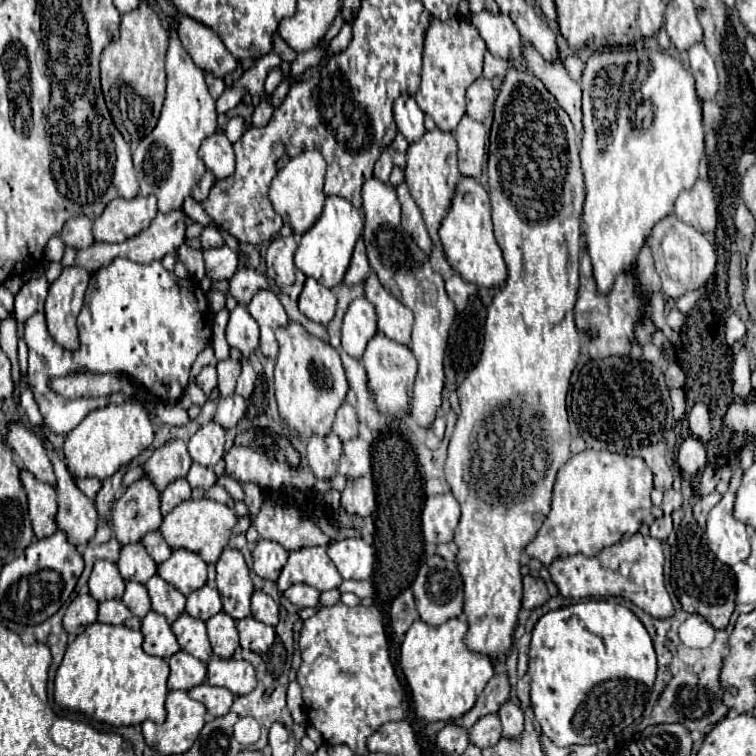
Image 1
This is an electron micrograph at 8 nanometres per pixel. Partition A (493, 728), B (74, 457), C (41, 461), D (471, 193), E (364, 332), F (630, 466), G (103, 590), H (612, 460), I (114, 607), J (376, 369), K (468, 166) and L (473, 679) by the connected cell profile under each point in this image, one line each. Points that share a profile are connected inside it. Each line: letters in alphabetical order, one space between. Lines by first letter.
A
B
C
D
E
F H
G
I
J
K
L

